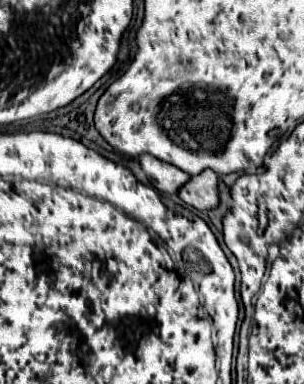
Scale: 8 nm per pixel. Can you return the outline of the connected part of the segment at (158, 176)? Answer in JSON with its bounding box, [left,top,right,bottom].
[140,155,190,193]

